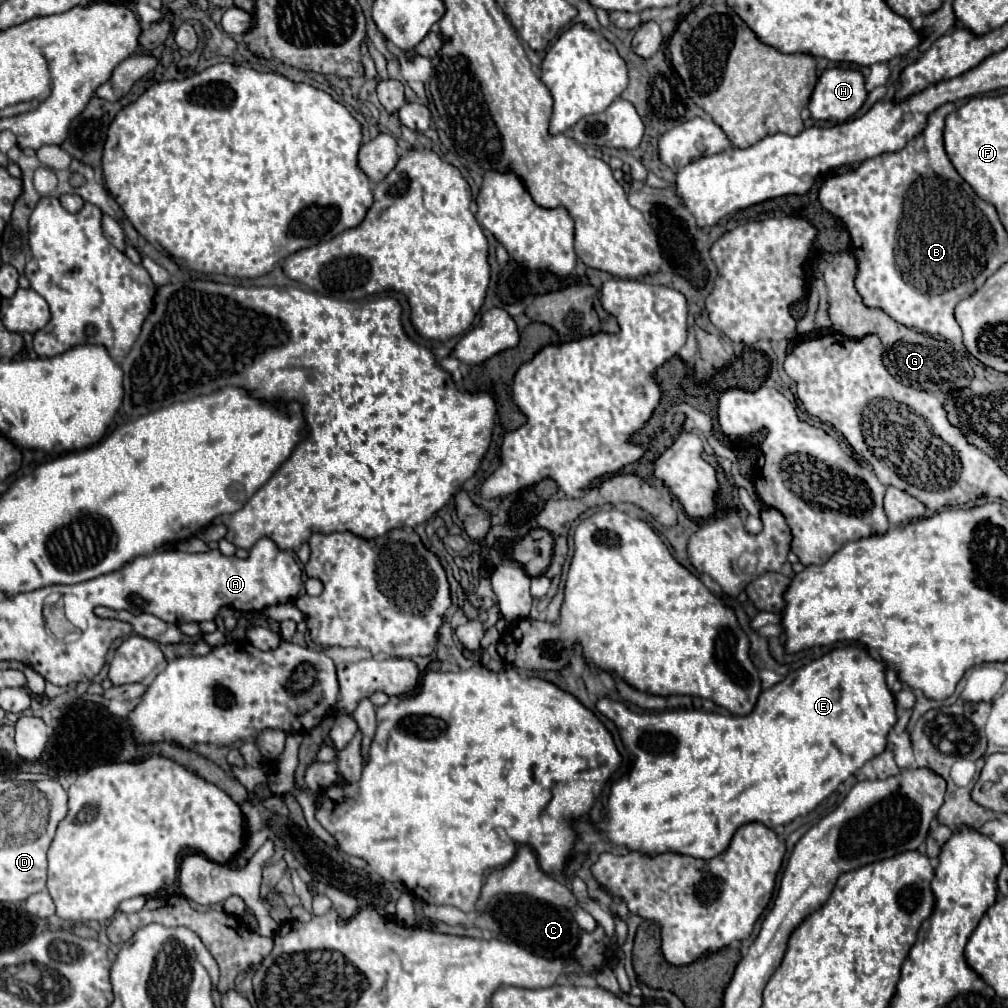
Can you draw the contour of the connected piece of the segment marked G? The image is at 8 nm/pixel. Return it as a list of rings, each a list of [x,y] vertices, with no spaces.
[[[837,252],[833,256],[833,262],[823,272],[829,300],[831,300],[829,316],[837,332],[843,332],[851,338],[863,338],[869,332],[877,334],[887,348],[885,350],[887,370],[893,374],[895,380],[899,378],[899,382],[905,386],[913,386],[917,390],[943,396],[943,394],[959,392],[971,384],[973,366],[967,358],[957,356],[955,348],[949,342],[937,340],[923,332],[915,332],[907,328],[897,320],[891,320],[891,316],[887,316],[881,308],[867,308],[855,288],[855,276],[857,276],[857,260],[849,252]]]

